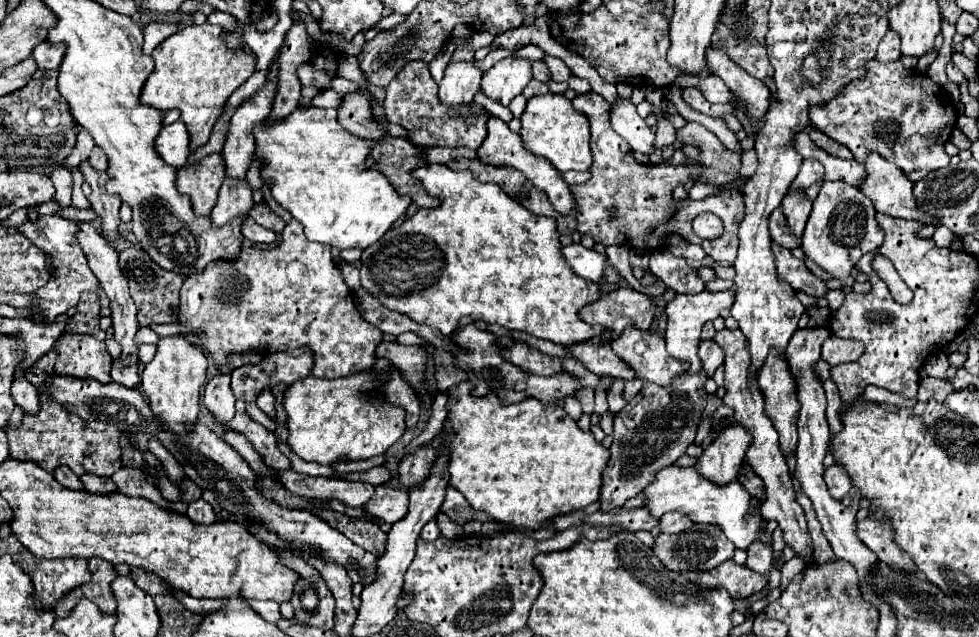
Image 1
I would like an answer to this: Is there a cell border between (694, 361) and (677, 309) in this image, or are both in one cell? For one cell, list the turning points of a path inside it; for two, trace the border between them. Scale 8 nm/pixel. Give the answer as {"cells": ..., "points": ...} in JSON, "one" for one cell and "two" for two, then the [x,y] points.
{"cells":"one","points":[[684,351]]}

